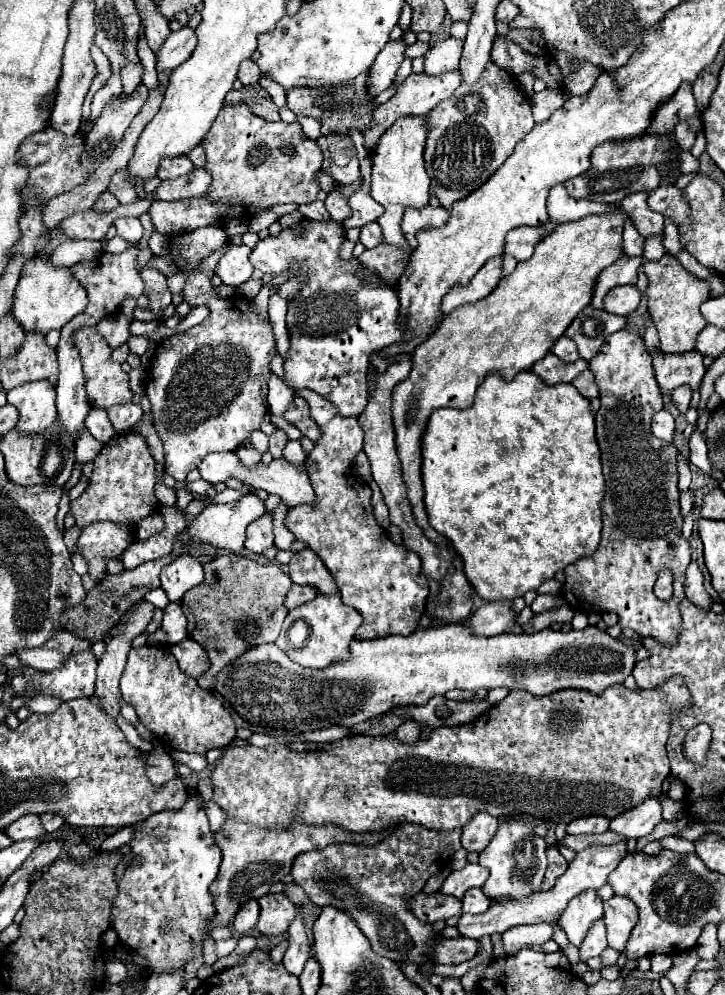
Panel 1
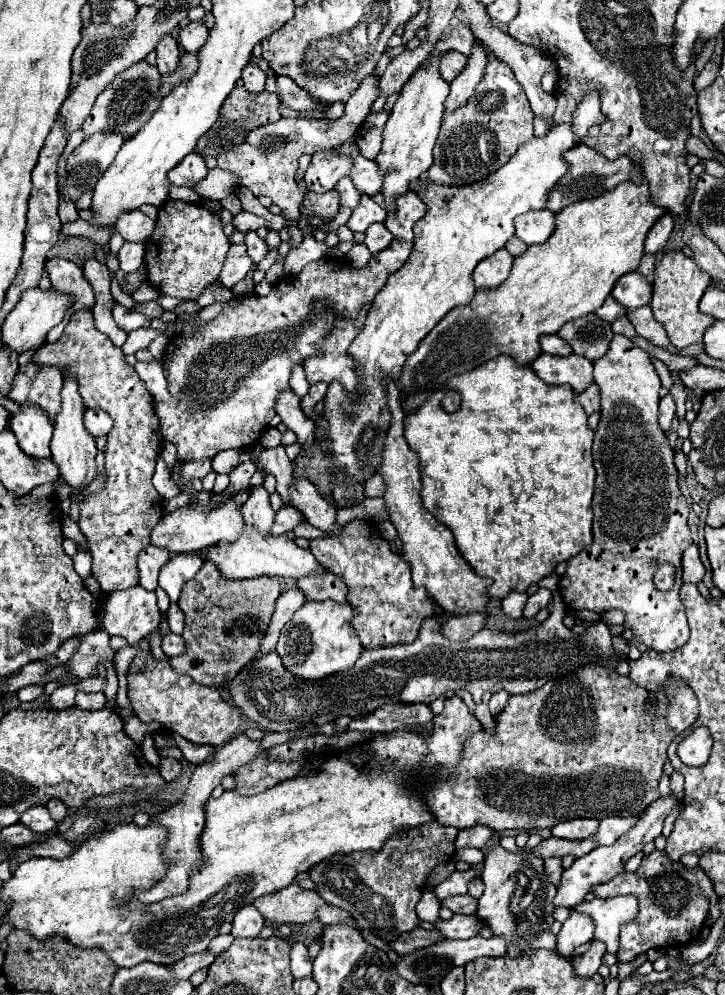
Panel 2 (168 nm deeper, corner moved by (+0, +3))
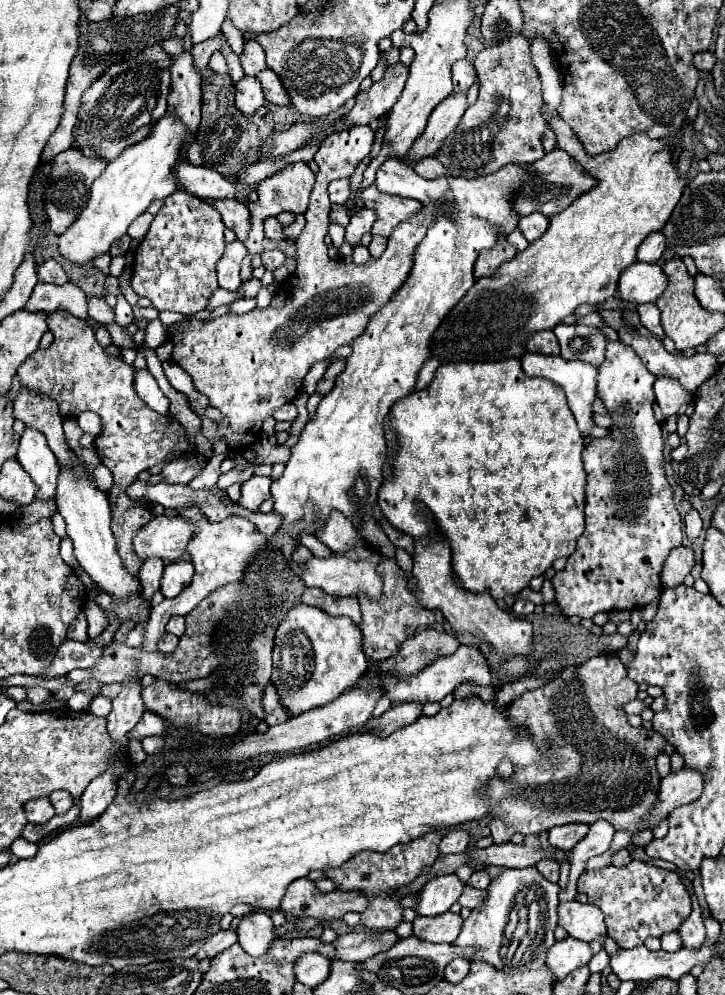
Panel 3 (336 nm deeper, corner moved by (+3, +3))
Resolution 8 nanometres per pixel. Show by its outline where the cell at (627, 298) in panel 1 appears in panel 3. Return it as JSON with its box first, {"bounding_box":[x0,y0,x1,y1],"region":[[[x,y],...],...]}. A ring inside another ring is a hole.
{"bounding_box":[617,262,667,304],"region":[[[635,262],[621,274],[617,294],[627,302],[647,304],[655,302],[663,294],[665,286],[667,286],[667,276],[663,274],[659,264]]]}

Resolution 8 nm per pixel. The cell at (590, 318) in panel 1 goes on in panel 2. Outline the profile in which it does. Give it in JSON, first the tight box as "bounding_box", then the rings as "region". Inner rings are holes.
{"bounding_box":[558,314,614,362],"region":[[[586,314],[566,322],[558,330],[558,334],[572,346],[574,354],[584,356],[592,362],[608,352],[608,344],[614,336],[610,324],[600,320],[596,314]]]}

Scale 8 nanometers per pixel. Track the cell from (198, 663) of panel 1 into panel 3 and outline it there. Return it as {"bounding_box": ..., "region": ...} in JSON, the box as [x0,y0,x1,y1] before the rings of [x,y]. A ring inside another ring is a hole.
{"bounding_box":[157,632,179,654],"region":[[[165,632],[163,638],[159,640],[159,646],[157,646],[157,648],[159,648],[163,654],[171,654],[171,652],[177,648],[177,644],[179,644],[179,638],[173,636],[173,634],[169,634],[169,632]]]}

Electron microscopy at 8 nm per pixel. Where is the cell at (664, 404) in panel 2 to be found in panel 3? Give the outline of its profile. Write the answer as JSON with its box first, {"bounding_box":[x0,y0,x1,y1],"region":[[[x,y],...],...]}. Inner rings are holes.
{"bounding_box":[655,378,689,418],"region":[[[657,378],[655,382],[655,398],[659,402],[659,408],[665,418],[679,412],[679,408],[689,400],[689,392],[677,384],[673,378]]]}

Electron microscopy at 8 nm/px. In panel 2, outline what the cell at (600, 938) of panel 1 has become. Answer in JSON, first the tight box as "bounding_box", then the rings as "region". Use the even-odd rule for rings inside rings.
{"bounding_box":[572,940,606,978],"region":[[[594,940],[594,942],[592,942],[592,948],[590,948],[586,954],[572,958],[574,974],[576,974],[578,978],[592,978],[592,976],[598,972],[600,964],[602,964],[604,952],[606,952],[604,944],[596,944],[596,940]]]}

